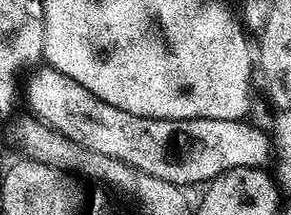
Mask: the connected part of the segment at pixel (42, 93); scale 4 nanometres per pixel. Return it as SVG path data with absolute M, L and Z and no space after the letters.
M47 65L40 68L28 79L28 88L22 95L28 98L27 110L41 119L50 129L78 141L92 152L112 156L126 161L134 168L170 181L179 187L207 183L213 177L230 168L259 168L272 155L269 136L248 125L246 121L218 118L164 119L138 117L137 114L118 109L82 89L78 81L58 73L58 69Z

